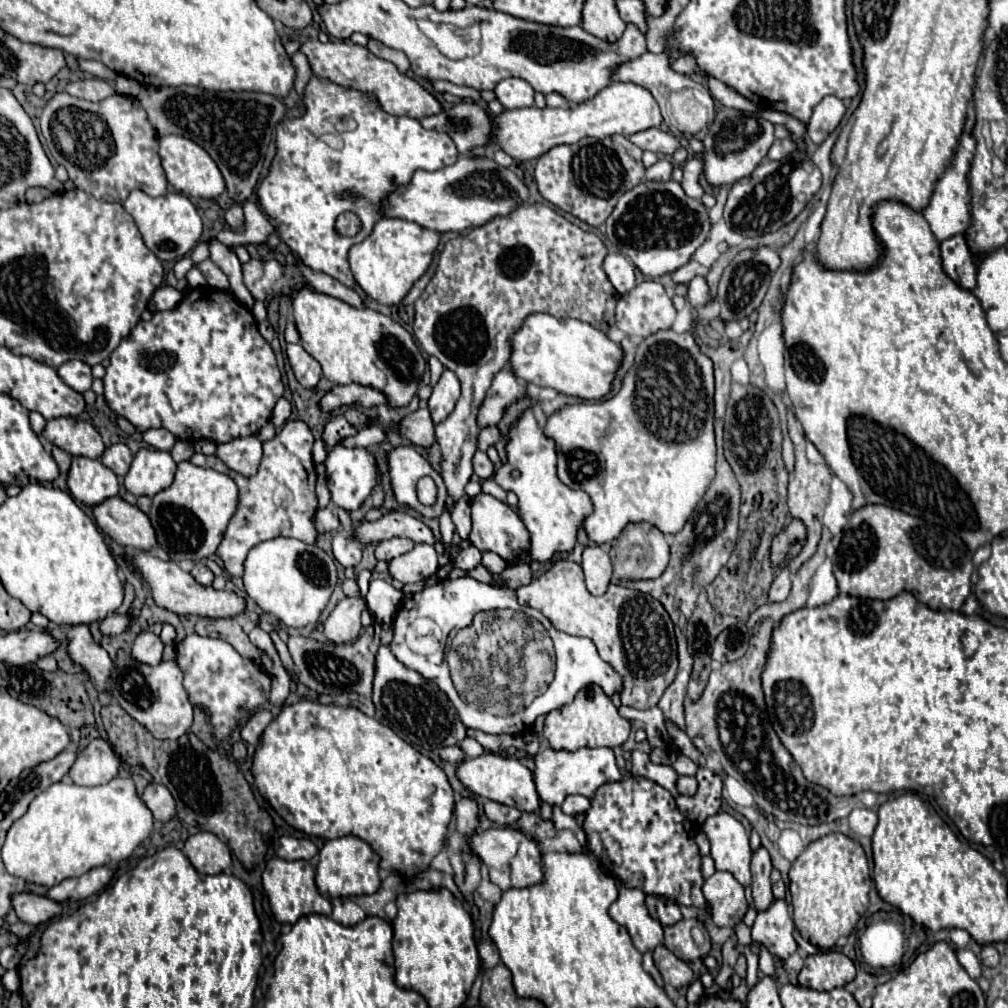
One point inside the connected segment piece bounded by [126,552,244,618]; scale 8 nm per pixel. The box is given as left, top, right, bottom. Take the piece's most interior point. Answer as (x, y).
(177, 591)

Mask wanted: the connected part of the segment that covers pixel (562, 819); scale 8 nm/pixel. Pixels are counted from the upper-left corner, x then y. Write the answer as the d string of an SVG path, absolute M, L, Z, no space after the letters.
M554 806L554 826L558 828L558 830L562 830L562 828L568 828L568 830L572 830L574 834L576 834L576 838L578 838L578 842L582 844L582 852L584 854L590 854L590 850L586 848L586 832L582 832L582 826L572 818L572 816L568 816L568 814L564 814L562 810L560 810L560 806Z

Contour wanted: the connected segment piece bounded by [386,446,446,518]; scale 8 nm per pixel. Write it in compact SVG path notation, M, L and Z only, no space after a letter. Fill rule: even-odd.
M414 446L392 448L386 454L386 460L388 460L388 476L390 476L390 486L392 486L394 498L400 504L410 506L412 510L420 512L426 518L440 518L440 514L444 510L446 488L444 488L440 474L428 464L428 460L424 456L420 456ZM422 476L430 476L438 486L438 500L434 506L424 506L416 498L416 482Z

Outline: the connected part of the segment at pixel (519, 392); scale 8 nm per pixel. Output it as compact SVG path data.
M502 368L498 376L492 380L492 386L486 392L482 408L478 410L478 426L494 426L500 422L508 404L526 396L524 384L512 374L510 368Z

